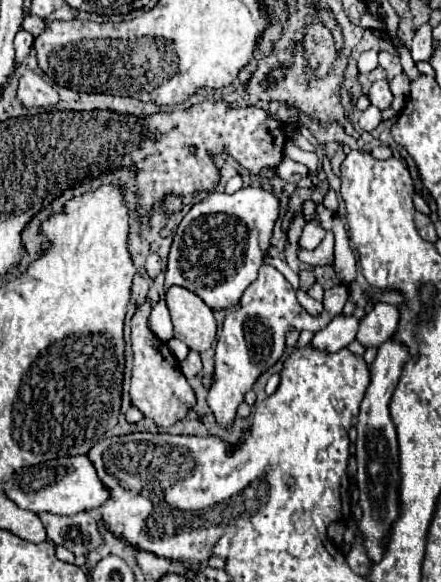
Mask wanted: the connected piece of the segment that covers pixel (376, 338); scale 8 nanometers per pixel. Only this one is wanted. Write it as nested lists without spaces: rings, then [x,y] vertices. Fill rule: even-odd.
[[[377,302],[373,304],[371,312],[361,320],[357,340],[369,348],[369,346],[379,346],[385,340],[389,340],[399,328],[399,308]]]

